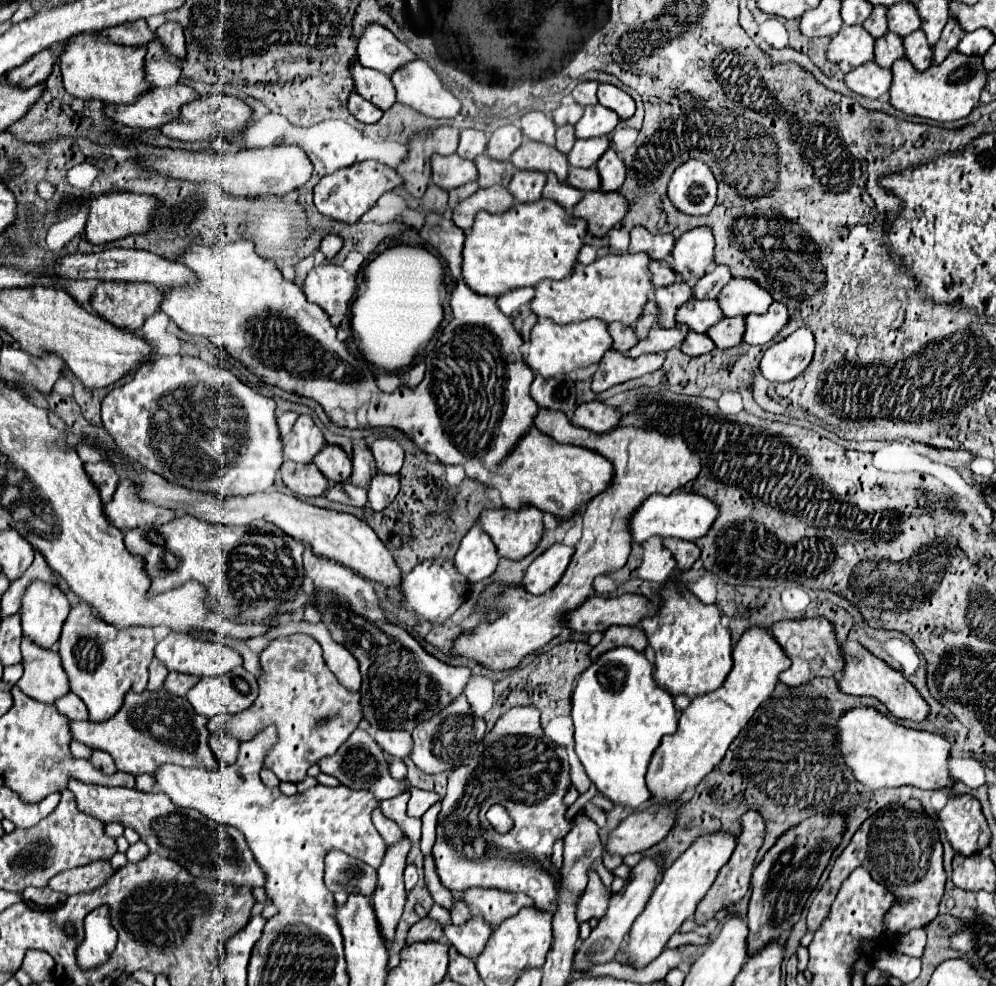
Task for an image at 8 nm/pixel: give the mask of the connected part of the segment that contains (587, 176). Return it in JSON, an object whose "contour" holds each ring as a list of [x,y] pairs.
{"contour":[[[595,166],[591,168],[569,168],[567,184],[579,188],[579,190],[599,190],[599,172],[595,172]]]}

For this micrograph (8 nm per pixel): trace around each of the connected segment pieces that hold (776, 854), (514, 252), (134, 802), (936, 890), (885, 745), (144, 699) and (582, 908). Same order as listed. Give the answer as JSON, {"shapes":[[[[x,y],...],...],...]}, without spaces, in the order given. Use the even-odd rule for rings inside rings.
{"shapes":[[[[813,816],[803,820],[799,826],[787,830],[777,844],[763,856],[753,870],[751,900],[747,912],[747,950],[749,956],[759,952],[771,942],[785,944],[791,926],[799,920],[803,906],[815,890],[825,866],[829,864],[831,852],[837,848],[843,836],[841,816]]],[[[545,198],[515,204],[503,214],[479,212],[463,248],[463,278],[471,290],[487,296],[501,296],[513,288],[533,286],[545,278],[563,280],[573,272],[585,236],[587,222]]],[[[71,780],[67,788],[77,798],[77,808],[85,814],[99,818],[101,822],[119,822],[137,830],[139,838],[163,858],[175,860],[195,878],[225,880],[235,886],[263,886],[265,874],[257,868],[257,862],[237,828],[215,824],[207,820],[201,812],[191,808],[179,808],[163,792],[141,792],[137,788],[125,786],[99,786],[83,784],[81,780]]],[[[919,800],[889,804],[879,812],[875,812],[875,816],[869,816],[859,826],[849,846],[837,856],[829,872],[829,880],[823,884],[813,904],[809,906],[809,912],[807,912],[809,930],[815,932],[823,924],[841,884],[849,878],[849,874],[857,866],[867,868],[869,874],[873,874],[873,878],[881,882],[887,890],[891,890],[897,898],[897,902],[893,904],[893,910],[889,910],[887,916],[883,918],[883,928],[885,928],[883,932],[889,934],[887,940],[899,940],[909,930],[923,928],[929,922],[929,918],[937,916],[937,908],[939,908],[943,888],[945,888],[945,878],[947,878],[943,870],[943,848],[941,848],[935,820],[923,810]]],[[[861,706],[861,708],[851,708],[847,712],[843,712],[837,718],[835,724],[835,740],[833,746],[841,752],[843,762],[847,768],[853,770],[853,776],[867,788],[867,790],[881,790],[881,788],[897,788],[897,786],[917,786],[923,790],[929,788],[945,788],[951,786],[951,776],[947,770],[947,756],[949,756],[949,748],[951,744],[931,732],[923,732],[923,730],[913,730],[913,728],[905,728],[901,724],[893,724],[891,718],[883,712],[879,712],[873,706]]],[[[167,690],[149,692],[143,694],[129,692],[125,696],[125,702],[121,710],[109,720],[109,722],[71,722],[73,738],[83,742],[89,748],[105,750],[113,756],[117,770],[133,772],[133,774],[153,774],[155,768],[163,762],[173,762],[187,768],[207,768],[215,770],[221,768],[219,760],[215,760],[215,754],[209,746],[209,730],[207,730],[207,716],[199,716],[191,704],[185,698],[179,698]],[[143,720],[171,720],[177,722],[177,748],[169,746],[167,742],[155,738],[151,730],[143,724]]],[[[594,867],[588,872],[587,892],[579,898],[579,908],[577,908],[577,920],[585,922],[589,918],[601,918],[607,910],[609,896],[612,896],[611,888],[606,888]]]]}

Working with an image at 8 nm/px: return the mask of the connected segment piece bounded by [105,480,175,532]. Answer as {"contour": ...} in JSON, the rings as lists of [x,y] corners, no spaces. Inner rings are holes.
{"contour":[[[127,480],[119,482],[113,500],[105,506],[105,514],[121,532],[127,532],[143,524],[159,526],[175,518],[175,512],[139,500],[139,496],[135,496],[135,488],[131,488]]]}

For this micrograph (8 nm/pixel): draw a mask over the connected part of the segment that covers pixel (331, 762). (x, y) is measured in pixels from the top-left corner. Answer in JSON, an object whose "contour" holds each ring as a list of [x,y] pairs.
{"contour":[[[359,728],[355,732],[351,732],[351,736],[339,746],[339,750],[333,756],[325,756],[317,764],[321,766],[321,772],[335,776],[343,786],[371,790],[379,802],[385,798],[393,798],[395,794],[399,794],[403,790],[403,784],[389,776],[385,752],[379,748],[379,744],[375,744],[375,740],[367,732],[363,732]]]}

